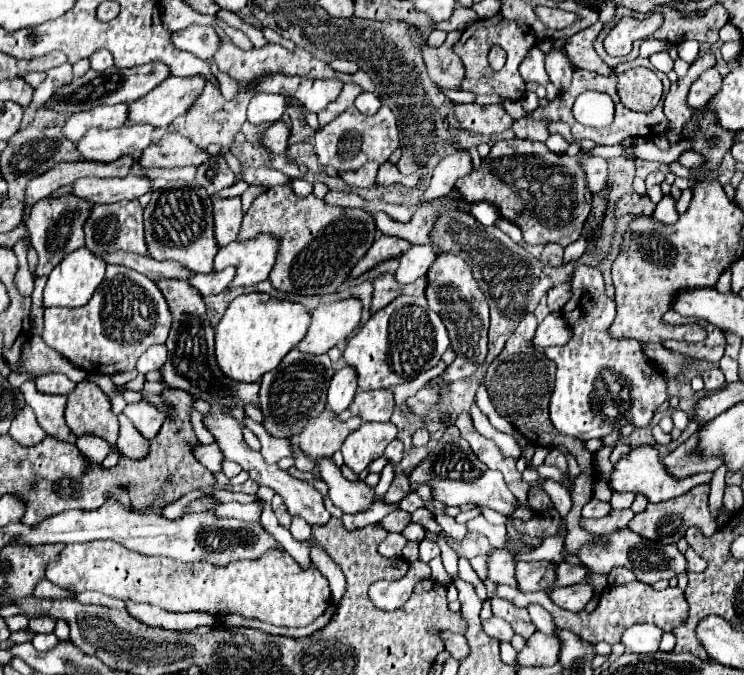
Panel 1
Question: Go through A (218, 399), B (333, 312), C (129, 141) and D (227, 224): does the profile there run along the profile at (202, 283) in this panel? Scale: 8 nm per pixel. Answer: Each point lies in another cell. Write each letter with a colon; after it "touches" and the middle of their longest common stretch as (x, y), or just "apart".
A: touches (195, 289)
B: apart
C: apart
D: apart

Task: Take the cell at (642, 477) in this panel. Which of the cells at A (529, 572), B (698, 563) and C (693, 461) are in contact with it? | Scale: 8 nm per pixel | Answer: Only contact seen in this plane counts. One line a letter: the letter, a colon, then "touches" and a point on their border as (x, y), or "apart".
A: apart
B: apart
C: touches (681, 478)

